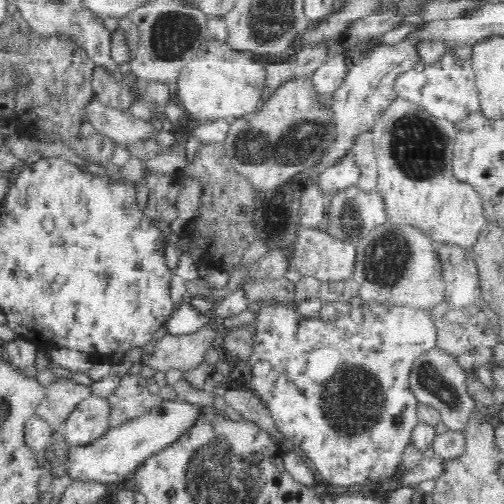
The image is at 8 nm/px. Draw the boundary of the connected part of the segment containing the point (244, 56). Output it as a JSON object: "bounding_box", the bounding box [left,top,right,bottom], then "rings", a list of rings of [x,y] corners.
{"bounding_box":[176,42,265,123],"rings":[[[206,42],[196,52],[194,60],[182,68],[176,83],[178,106],[192,123],[216,118],[232,122],[259,110],[265,87],[265,69],[264,64],[254,60],[248,51],[237,52],[226,43]]]}

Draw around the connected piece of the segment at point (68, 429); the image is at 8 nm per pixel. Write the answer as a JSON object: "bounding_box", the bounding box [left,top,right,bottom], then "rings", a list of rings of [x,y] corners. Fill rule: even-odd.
{"bounding_box":[60,395,111,446],"rings":[[[88,395],[68,414],[60,431],[68,446],[89,446],[102,438],[111,427],[107,398]]]}

